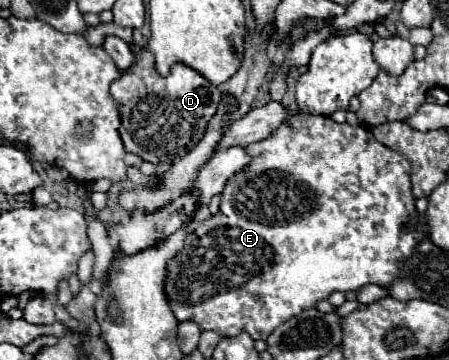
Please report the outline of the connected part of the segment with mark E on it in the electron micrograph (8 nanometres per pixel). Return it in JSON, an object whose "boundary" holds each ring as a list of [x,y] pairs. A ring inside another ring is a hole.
{"boundary":[[[297,112],[287,124],[279,126],[275,134],[271,134],[269,138],[261,142],[249,144],[247,154],[251,156],[251,162],[241,172],[235,174],[229,186],[225,186],[221,194],[219,212],[199,222],[185,238],[185,248],[167,264],[165,292],[169,296],[173,314],[179,322],[195,320],[201,330],[213,330],[223,338],[237,336],[241,330],[249,332],[253,340],[267,338],[277,326],[281,326],[295,314],[301,314],[303,310],[315,308],[319,300],[329,298],[329,294],[333,292],[359,292],[367,284],[391,286],[391,282],[399,276],[399,262],[411,258],[415,246],[419,246],[419,242],[423,242],[429,236],[427,216],[415,210],[415,198],[413,198],[411,182],[409,182],[411,164],[399,152],[379,144],[367,126],[349,126],[347,122],[337,124],[327,116]]]}

